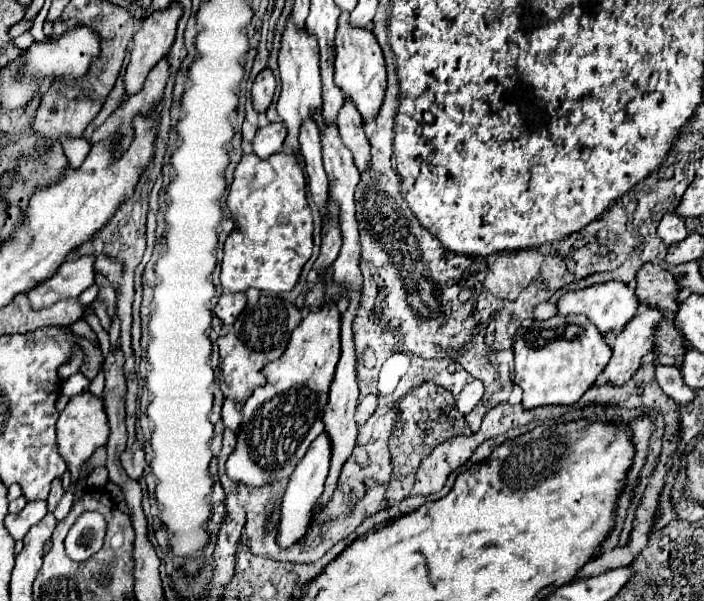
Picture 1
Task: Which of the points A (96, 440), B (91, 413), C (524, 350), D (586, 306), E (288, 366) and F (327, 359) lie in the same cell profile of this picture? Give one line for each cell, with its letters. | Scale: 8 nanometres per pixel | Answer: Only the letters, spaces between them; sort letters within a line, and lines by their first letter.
A B
C
D
E F

